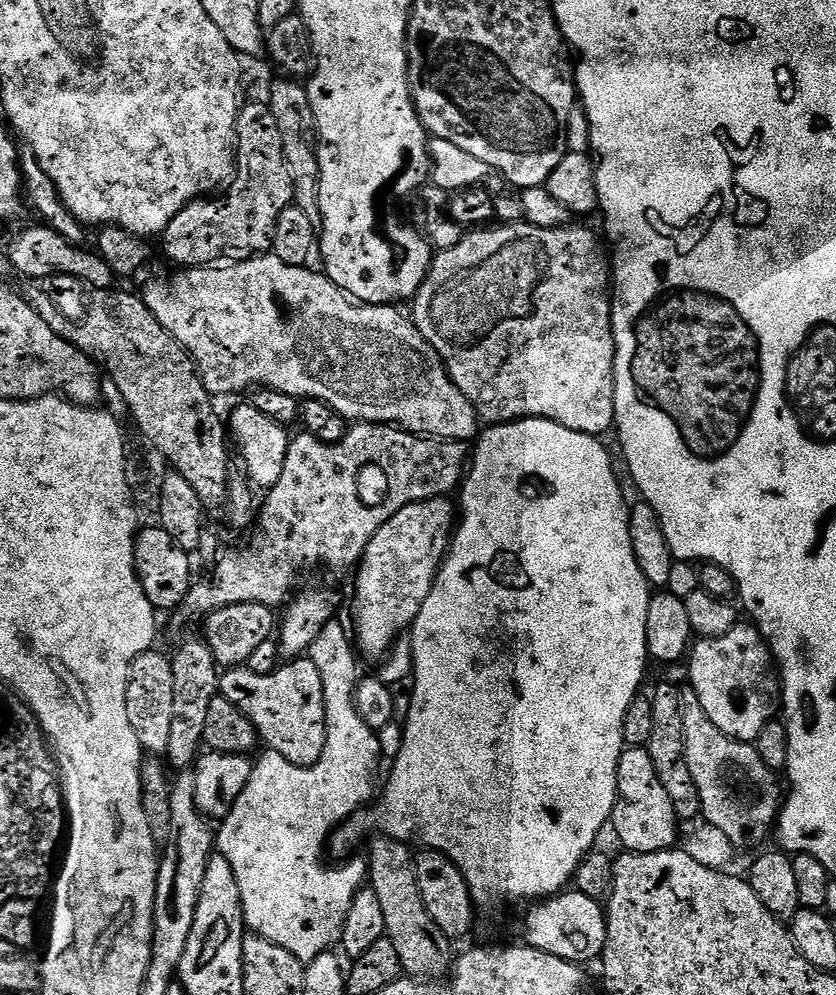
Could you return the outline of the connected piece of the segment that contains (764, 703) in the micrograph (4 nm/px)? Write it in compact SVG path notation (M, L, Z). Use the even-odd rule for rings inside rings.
M740 622L721 636L697 639L687 664L690 686L698 694L698 702L702 702L710 722L730 738L755 742L762 734L762 726L777 719L782 685L767 640L759 627L748 624Z

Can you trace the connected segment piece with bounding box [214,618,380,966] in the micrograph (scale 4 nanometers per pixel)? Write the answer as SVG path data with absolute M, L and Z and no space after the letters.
M333 618L330 622L326 622L326 626L322 626L322 630L318 630L318 638L314 638L314 642L308 647L306 656L307 659L314 662L314 666L318 666L318 670L322 674L324 695L328 697L328 737L326 738L326 746L322 750L322 758L318 758L318 762L314 766L303 768L302 766L294 766L294 762L286 762L286 758L282 758L276 752L265 751L265 756L260 761L258 759L255 761L252 777L246 786L246 790L242 790L238 802L234 802L234 810L230 810L230 814L224 817L219 825L218 835L214 840L219 855L224 856L226 862L230 862L230 866L234 870L234 878L238 878L238 890L242 898L242 910L244 911L244 923L247 931L274 942L274 946L282 946L282 950L290 950L290 954L294 954L294 958L298 958L305 966L314 958L318 958L318 954L335 949L339 945L340 936L344 932L346 914L350 914L350 906L354 902L354 898L360 893L360 889L365 887L368 866L363 859L349 859L347 862L340 862L337 868L327 868L324 865L323 852L324 848L326 852L326 845L329 843L332 833L355 812L361 811L367 805L364 803L372 796L372 783L376 780L376 767L380 764L380 740L376 737L379 736L377 729L371 728L362 720L362 714L358 712L356 705L356 686L362 679L360 664L356 661L358 648L353 637L351 640L348 637L347 630L339 624L339 619Z

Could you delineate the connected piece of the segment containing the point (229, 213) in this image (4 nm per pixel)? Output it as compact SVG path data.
M245 103L240 109L240 117L236 123L236 147L238 149L238 172L244 177L233 179L225 196L217 195L215 198L201 198L188 204L166 226L162 234L164 252L180 264L181 269L203 268L216 266L221 262L235 262L238 260L251 260L254 256L263 256L272 252L272 240L276 236L278 218L282 210L293 203L292 175L288 164L284 160L284 147L282 146L282 130L278 130L278 122L274 122L274 114L267 103Z

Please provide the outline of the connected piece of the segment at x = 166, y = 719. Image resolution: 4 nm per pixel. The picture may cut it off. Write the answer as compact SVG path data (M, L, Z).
M149 650L143 652L130 666L128 685L126 686L126 714L130 718L130 726L138 734L141 749L148 754L167 753L170 746L170 729L174 718L174 670L171 659L167 655Z

